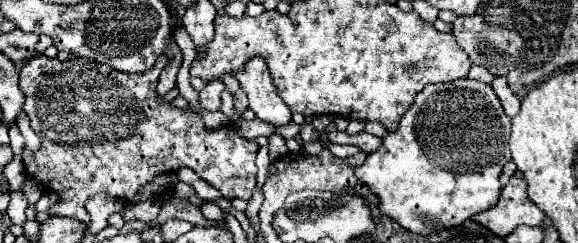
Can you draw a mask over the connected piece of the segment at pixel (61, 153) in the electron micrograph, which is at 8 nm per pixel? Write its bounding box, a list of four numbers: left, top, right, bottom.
[20,54,258,224]

